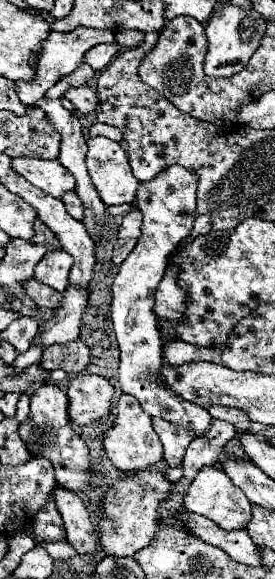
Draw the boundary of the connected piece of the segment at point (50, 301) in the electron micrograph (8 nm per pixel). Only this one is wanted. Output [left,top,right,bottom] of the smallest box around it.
[25,280,59,310]

